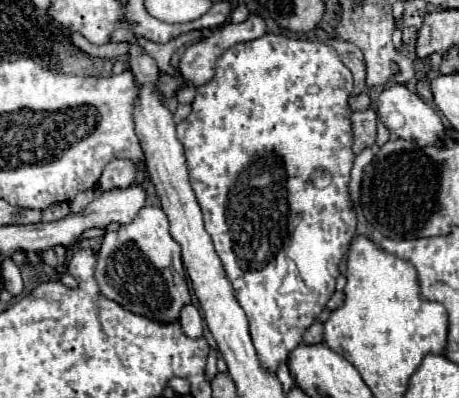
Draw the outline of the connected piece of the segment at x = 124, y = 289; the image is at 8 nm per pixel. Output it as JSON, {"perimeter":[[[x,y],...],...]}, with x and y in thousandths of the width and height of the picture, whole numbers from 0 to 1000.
{"perimeter":[[[314,518],[296,548],[283,563],[261,568],[257,578],[235,578],[218,628],[214,628],[214,653],[209,653],[209,709],[218,719],[218,734],[248,754],[253,764],[261,764],[266,774],[275,774],[288,789],[301,794],[318,794],[336,809],[349,814],[370,814],[370,809],[388,809],[392,799],[392,779],[414,764],[414,734],[405,719],[405,683],[397,668],[397,643],[392,643],[392,613],[370,593],[366,578],[366,543],[357,538],[353,523],[344,518]]]}

